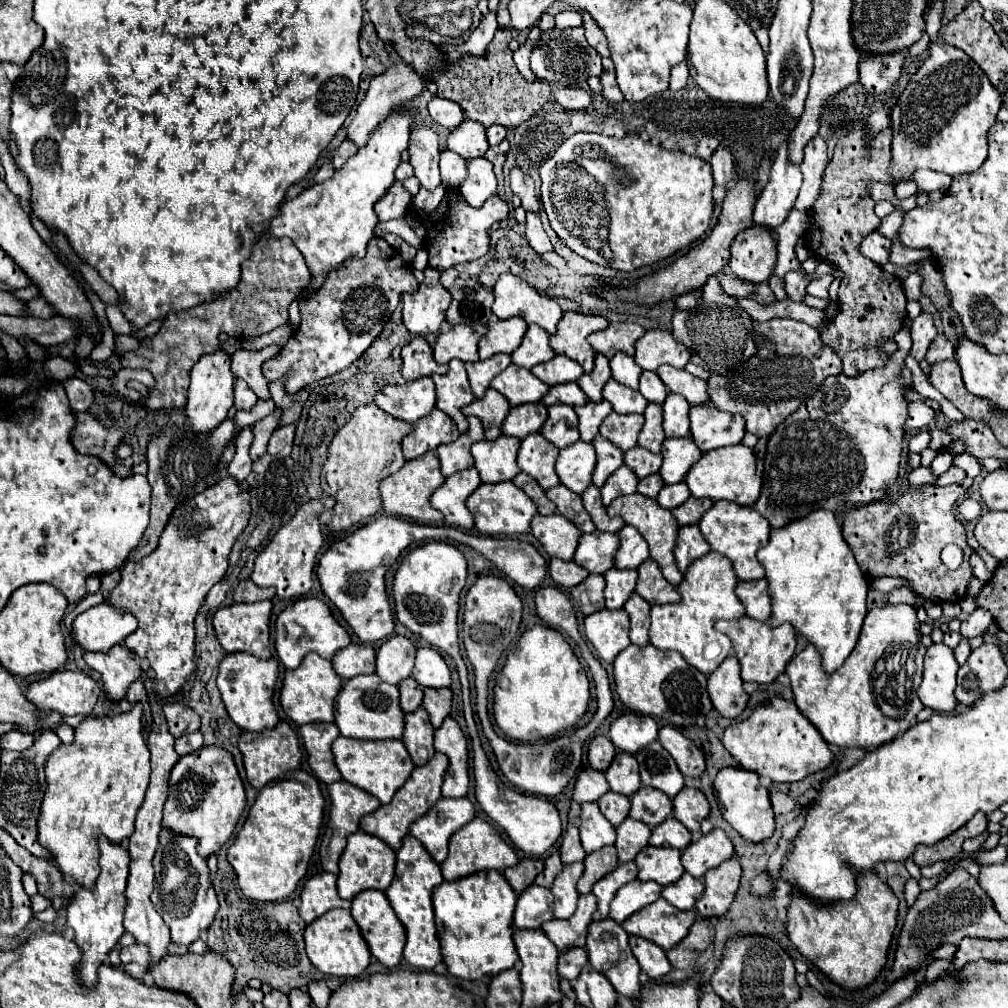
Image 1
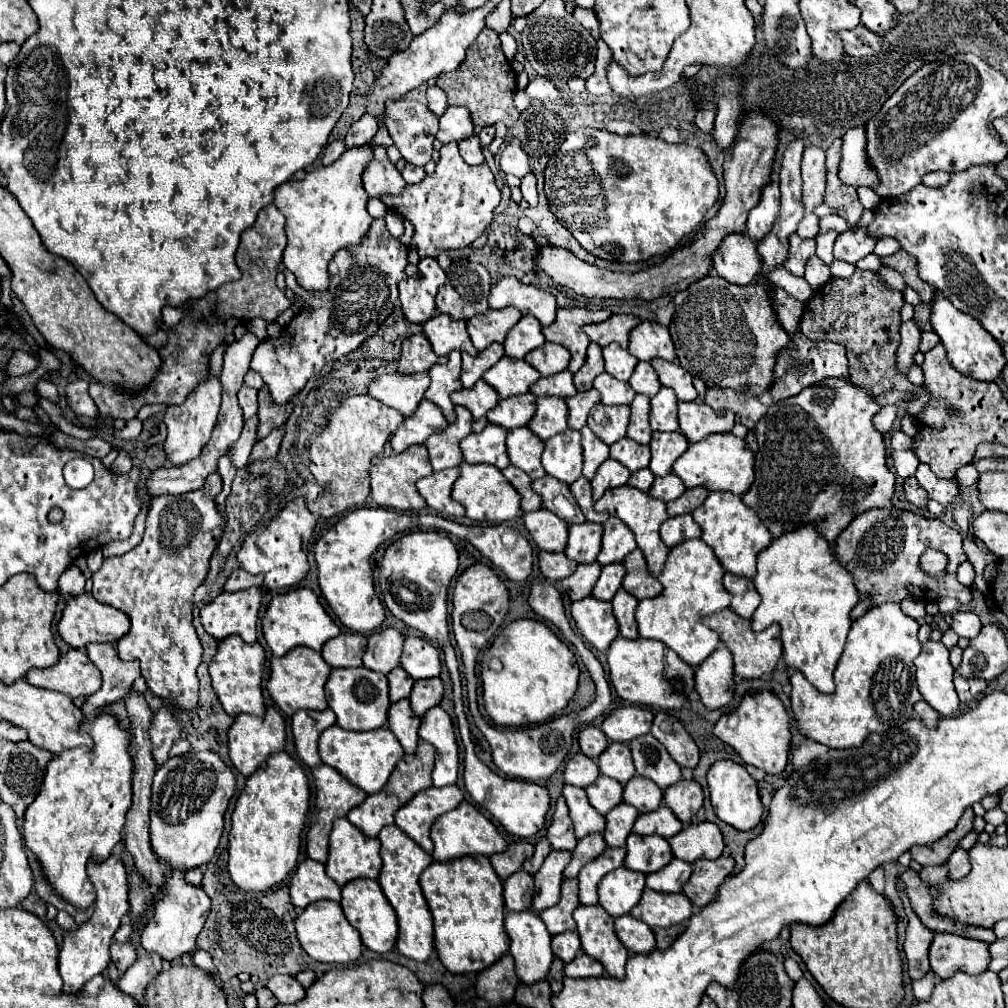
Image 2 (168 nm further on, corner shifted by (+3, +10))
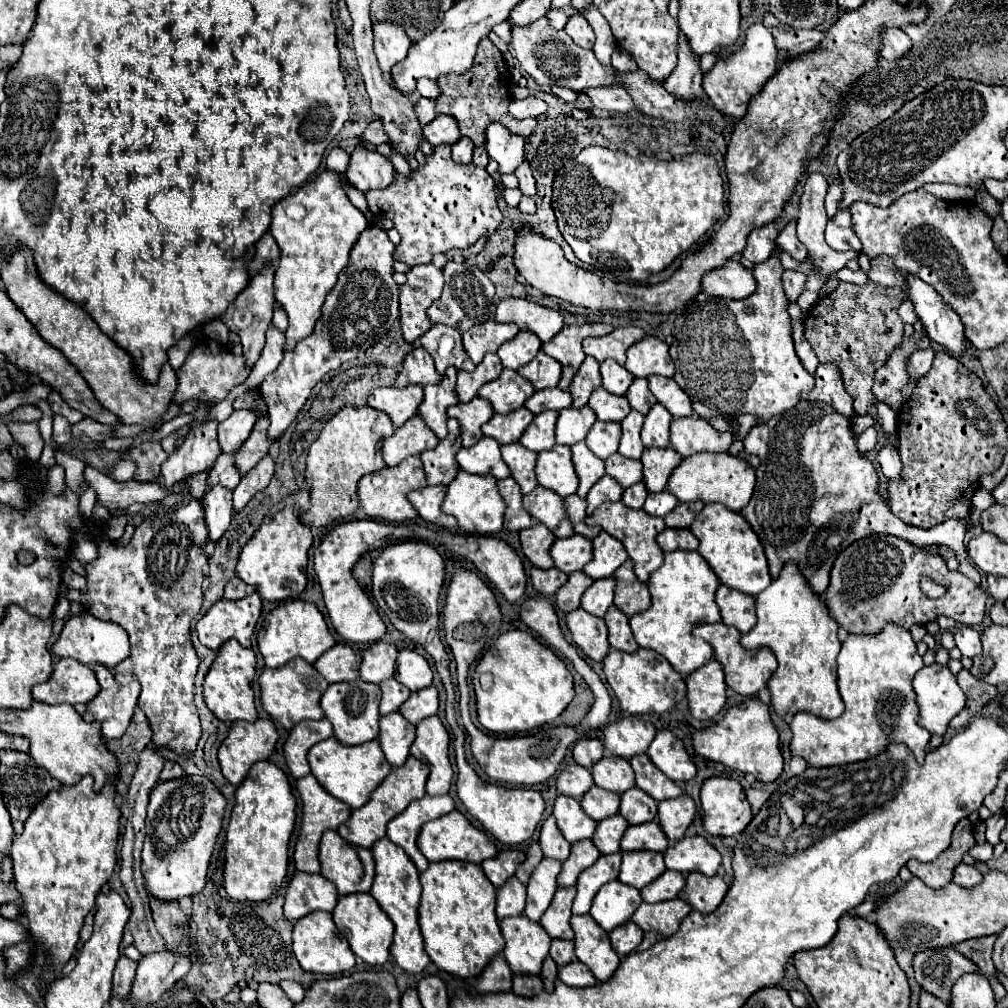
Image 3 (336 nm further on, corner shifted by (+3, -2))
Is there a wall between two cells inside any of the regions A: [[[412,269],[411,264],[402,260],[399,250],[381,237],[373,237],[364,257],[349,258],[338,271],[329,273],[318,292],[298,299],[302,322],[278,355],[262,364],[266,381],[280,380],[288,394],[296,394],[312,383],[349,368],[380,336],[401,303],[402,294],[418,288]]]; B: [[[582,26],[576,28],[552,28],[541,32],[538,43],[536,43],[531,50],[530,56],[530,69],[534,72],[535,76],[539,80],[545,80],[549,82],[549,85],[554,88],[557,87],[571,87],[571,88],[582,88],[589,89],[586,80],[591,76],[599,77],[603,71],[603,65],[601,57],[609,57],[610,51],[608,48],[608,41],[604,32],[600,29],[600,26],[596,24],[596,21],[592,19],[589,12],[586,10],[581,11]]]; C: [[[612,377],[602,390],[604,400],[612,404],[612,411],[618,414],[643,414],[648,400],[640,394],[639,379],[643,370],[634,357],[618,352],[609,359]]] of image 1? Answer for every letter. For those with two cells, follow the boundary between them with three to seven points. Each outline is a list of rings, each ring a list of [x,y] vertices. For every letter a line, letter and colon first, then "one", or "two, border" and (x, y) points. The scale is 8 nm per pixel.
A: one
B: two, border (582, 25), (585, 39), (601, 56)
C: two, border (610, 377), (631, 389), (638, 390)

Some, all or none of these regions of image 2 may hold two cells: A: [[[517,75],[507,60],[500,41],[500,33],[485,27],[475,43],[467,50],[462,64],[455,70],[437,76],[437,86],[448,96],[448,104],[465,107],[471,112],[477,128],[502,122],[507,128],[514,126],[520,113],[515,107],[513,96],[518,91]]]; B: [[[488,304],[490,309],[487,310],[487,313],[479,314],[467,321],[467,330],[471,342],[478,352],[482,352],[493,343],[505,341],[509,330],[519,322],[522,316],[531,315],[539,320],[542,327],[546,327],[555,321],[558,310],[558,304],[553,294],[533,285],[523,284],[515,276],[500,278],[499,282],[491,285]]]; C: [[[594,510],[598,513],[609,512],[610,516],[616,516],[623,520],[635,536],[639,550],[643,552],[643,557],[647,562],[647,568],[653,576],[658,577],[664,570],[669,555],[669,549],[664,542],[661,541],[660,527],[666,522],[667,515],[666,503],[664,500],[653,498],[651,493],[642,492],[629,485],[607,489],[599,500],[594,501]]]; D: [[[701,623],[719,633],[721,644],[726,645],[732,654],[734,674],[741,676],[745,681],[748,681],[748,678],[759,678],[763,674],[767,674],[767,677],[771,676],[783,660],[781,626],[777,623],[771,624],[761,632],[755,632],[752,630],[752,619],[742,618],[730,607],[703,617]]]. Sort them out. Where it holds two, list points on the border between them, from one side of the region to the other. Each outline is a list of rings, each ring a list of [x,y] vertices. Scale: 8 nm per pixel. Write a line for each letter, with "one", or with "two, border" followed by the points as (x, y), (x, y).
A: one
B: two, border (490, 309), (513, 306), (522, 315)
C: one
D: one

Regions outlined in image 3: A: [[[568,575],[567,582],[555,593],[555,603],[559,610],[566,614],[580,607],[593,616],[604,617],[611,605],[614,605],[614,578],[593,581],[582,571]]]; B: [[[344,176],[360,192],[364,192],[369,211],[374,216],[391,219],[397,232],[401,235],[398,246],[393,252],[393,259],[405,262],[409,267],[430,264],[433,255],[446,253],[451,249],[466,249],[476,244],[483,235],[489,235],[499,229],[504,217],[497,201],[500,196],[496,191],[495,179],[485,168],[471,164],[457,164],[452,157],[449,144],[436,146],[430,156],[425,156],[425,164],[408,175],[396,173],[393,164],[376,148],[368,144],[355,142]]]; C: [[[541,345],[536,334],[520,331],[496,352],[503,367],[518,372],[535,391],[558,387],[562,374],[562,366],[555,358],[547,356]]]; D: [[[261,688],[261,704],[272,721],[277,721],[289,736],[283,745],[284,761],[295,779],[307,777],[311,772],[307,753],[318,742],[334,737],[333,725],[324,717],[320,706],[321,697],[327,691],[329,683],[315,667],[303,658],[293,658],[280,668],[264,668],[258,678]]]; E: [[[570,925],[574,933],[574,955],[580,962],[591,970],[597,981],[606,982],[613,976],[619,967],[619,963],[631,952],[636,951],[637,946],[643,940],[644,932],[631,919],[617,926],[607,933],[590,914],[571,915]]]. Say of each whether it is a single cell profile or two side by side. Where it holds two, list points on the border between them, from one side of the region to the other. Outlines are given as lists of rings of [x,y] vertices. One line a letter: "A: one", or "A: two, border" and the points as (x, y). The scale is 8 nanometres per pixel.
A: two, border (594, 581), (582, 593), (580, 606)
B: two, border (395, 172), (392, 180), (385, 187), (367, 189), (364, 192)
C: two, border (540, 348), (529, 361), (516, 371)
D: two, border (324, 717), (303, 719), (290, 731)
E: two, border (608, 933), (611, 947), (621, 959)

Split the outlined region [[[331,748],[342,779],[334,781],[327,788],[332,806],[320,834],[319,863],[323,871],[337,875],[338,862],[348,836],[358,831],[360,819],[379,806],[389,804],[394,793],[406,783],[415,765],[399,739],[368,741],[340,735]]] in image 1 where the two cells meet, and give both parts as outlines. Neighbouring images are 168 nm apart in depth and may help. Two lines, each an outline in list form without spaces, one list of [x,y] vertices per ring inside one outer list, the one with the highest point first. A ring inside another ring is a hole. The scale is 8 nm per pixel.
[[[340,735],[331,748],[334,763],[342,779],[376,797],[380,800],[381,805],[389,804],[394,793],[406,783],[415,767],[408,750],[399,739],[368,741]]]
[[[343,779],[334,781],[334,783],[328,785],[327,789],[330,793],[332,806],[330,806],[330,814],[328,814],[328,819],[324,822],[324,826],[322,826],[322,834],[320,834],[319,863],[322,864],[323,871],[337,875],[339,871],[338,862],[347,844],[348,836],[351,833],[357,832],[360,819],[379,808],[381,803],[380,800],[370,795],[370,793]]]

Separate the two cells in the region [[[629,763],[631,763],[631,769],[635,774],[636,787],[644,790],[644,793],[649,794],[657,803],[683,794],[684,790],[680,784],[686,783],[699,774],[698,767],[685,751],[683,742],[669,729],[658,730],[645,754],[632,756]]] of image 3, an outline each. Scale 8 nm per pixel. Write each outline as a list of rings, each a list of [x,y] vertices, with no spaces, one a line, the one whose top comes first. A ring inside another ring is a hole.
[[[669,729],[658,730],[645,754],[657,769],[675,783],[684,784],[699,774],[698,767],[685,751],[683,742]]]
[[[646,754],[632,756],[629,763],[635,774],[636,787],[644,790],[644,793],[649,794],[657,803],[684,793],[681,785],[667,778],[653,762],[650,762]]]

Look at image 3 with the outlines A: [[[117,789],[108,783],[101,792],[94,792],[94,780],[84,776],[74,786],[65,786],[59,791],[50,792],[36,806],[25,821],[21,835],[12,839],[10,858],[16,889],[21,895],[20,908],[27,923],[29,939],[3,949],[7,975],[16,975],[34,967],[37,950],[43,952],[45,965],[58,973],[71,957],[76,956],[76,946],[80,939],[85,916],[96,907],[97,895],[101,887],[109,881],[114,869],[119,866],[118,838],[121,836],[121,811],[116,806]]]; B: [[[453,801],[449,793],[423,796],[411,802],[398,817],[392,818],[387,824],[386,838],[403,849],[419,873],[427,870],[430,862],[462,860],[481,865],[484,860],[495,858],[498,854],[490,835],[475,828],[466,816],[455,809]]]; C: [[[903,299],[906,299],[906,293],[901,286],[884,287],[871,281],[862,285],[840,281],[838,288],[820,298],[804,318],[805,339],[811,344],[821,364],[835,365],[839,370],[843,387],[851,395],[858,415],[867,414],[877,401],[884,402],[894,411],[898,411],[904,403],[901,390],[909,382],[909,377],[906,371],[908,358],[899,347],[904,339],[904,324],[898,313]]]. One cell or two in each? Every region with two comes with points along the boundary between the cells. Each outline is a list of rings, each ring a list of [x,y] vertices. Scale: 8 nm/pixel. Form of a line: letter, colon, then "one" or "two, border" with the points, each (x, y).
A: one
B: two, border (454, 809), (442, 816), (429, 819), (416, 835), (416, 847), (429, 862)
C: two, border (898, 346), (874, 372), (871, 392), (876, 401)

